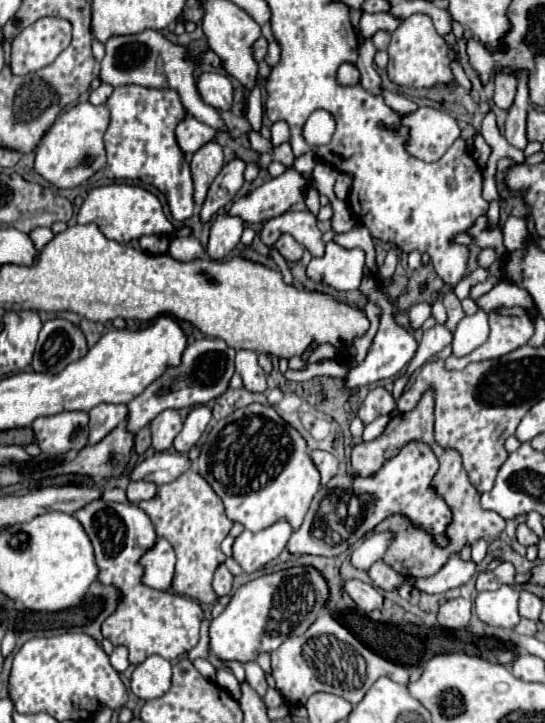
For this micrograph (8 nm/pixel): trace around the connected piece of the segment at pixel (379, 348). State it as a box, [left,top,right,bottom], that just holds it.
[344,271,418,391]

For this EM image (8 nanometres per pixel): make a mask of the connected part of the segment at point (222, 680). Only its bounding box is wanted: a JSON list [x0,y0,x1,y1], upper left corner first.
[216,671,240,699]

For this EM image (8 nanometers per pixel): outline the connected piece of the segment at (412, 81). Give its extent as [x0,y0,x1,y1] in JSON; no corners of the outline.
[388,15,456,89]

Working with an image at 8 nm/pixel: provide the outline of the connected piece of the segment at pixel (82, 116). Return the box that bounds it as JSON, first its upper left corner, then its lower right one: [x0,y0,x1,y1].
[34,103,110,189]

